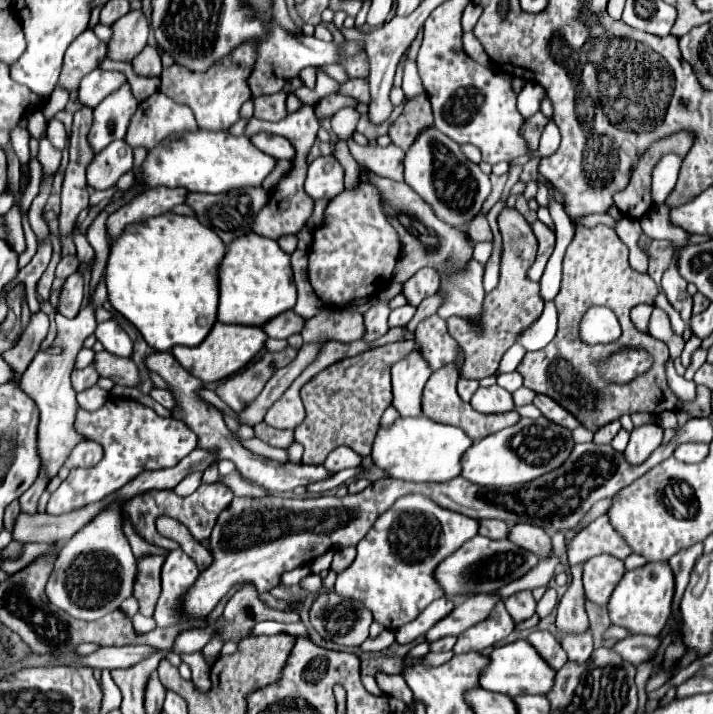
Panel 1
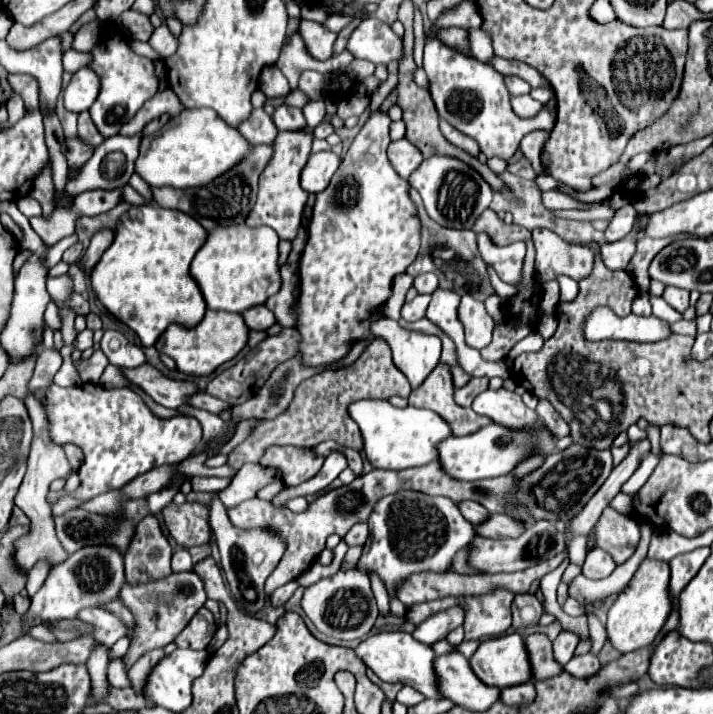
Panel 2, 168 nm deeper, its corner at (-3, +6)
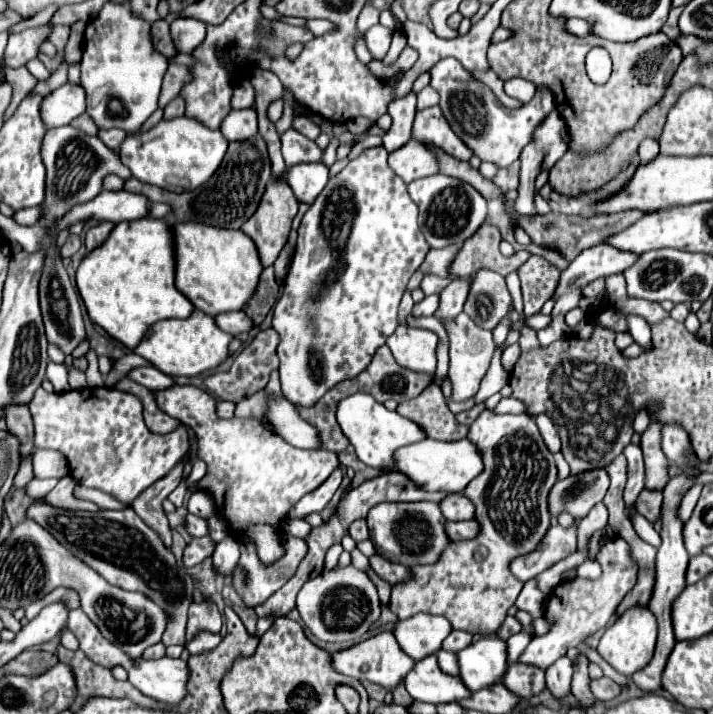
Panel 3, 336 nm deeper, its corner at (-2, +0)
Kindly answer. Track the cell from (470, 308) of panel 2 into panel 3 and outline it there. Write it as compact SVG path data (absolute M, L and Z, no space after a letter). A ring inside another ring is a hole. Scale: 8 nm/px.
M459 313L455 319L445 323L445 331L449 337L449 381L451 381L451 391L453 391L453 401L467 401L471 397L475 397L475 393L479 391L479 383L485 377L493 351L495 351L495 343L491 337L491 331L479 329L469 317L467 313Z

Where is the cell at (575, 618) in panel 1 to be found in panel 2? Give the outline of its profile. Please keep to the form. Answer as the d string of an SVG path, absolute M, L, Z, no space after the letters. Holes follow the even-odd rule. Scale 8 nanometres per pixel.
M562 629L562 631L558 633L558 637L554 639L554 643L552 643L552 645L554 645L556 661L562 663L562 665L566 665L568 659L574 655L574 649L576 649L578 641L580 641L580 637L578 637L574 631Z

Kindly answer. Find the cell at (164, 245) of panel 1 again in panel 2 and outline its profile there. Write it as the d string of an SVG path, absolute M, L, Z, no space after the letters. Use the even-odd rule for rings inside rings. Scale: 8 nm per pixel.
M138 205L138 207L130 207L130 209L120 217L120 221L118 221L118 225L116 225L114 243L104 251L104 255L100 257L100 261L98 261L96 267L92 269L92 289L94 289L94 293L98 295L98 299L104 303L104 307L106 307L114 317L118 317L118 319L120 319L122 323L126 323L132 331L138 333L138 337L140 337L140 341L142 341L144 347L156 345L158 337L160 337L172 323L176 323L176 325L180 325L180 327L186 327L186 329L192 329L192 327L196 327L196 325L204 319L204 313L206 313L208 307L206 307L204 295L202 295L202 291L200 291L200 285L198 285L196 279L192 279L192 275L190 275L190 263L192 263L194 255L198 253L198 249L202 247L202 243L204 243L206 239L208 239L208 231L206 231L194 217L190 217L190 215L186 215L186 213L178 211L178 209L164 209L164 207L158 207L158 205Z

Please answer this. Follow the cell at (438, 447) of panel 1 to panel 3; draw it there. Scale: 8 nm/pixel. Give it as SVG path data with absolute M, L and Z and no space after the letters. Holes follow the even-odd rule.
M353 393L351 397L345 397L337 403L337 421L353 445L357 457L379 471L387 471L393 465L393 453L399 447L411 445L419 439L425 439L425 433L413 423L401 417L397 411L389 411L383 403L375 401L369 393Z

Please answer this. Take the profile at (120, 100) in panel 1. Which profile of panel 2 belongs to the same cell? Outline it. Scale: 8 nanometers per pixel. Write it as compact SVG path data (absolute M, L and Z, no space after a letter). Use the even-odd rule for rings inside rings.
M104 27L104 37L92 49L92 55L94 61L90 67L98 73L102 89L98 99L90 107L90 117L104 137L112 137L118 135L120 127L126 123L126 115L134 117L142 103L154 95L154 91L158 89L158 79L154 75L154 63L146 57L132 53L128 41L118 33L116 27Z

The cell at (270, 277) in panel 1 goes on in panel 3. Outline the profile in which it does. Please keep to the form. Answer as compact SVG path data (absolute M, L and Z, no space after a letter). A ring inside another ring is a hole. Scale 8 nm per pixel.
M197 221L173 223L175 235L175 285L193 303L195 309L217 315L225 311L239 311L247 297L255 291L259 273L263 271L259 253L251 237L243 231L219 229Z

